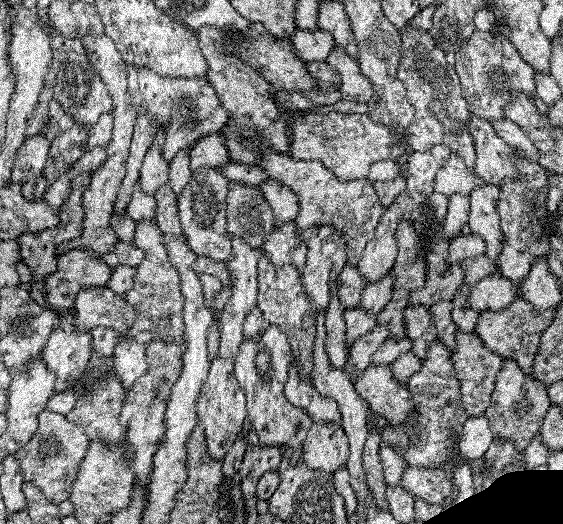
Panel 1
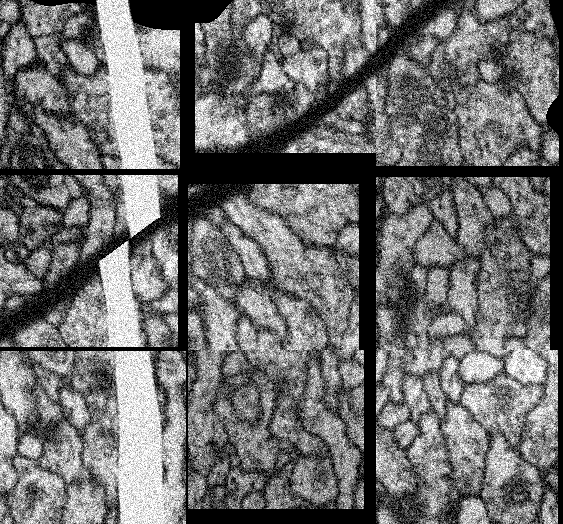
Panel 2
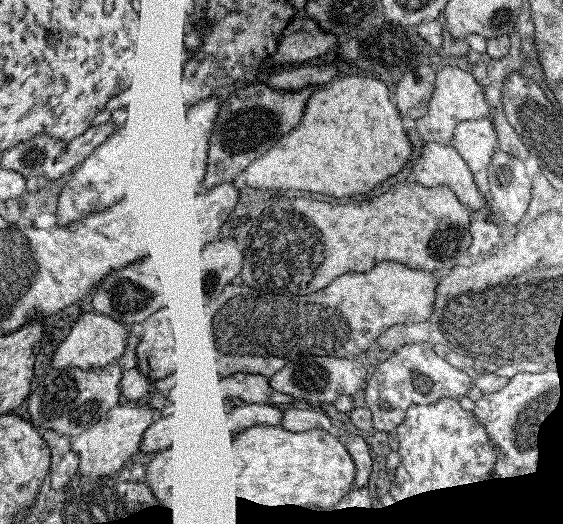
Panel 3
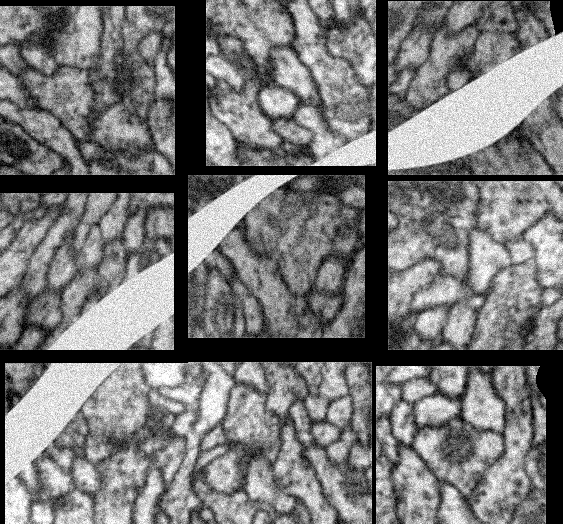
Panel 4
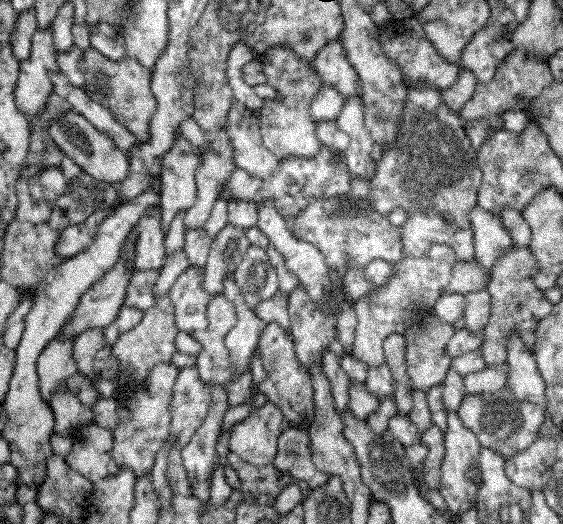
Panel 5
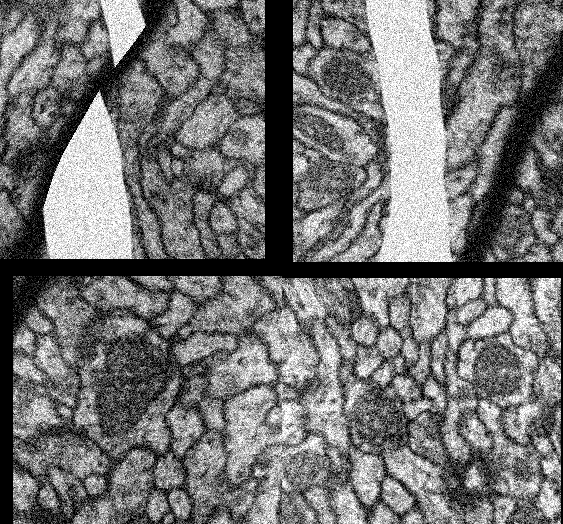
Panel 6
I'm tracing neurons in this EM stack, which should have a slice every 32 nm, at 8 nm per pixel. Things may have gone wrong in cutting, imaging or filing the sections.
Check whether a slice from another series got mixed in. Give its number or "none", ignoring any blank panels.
3

